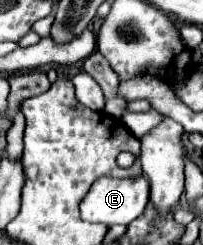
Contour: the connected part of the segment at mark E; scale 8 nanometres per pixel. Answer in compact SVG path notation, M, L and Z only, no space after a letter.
M144 176L140 178L98 178L90 192L82 198L80 204L80 216L86 222L100 222L100 224L124 224L128 226L132 220L136 220L142 212L144 206L148 204L150 196L150 184Z

